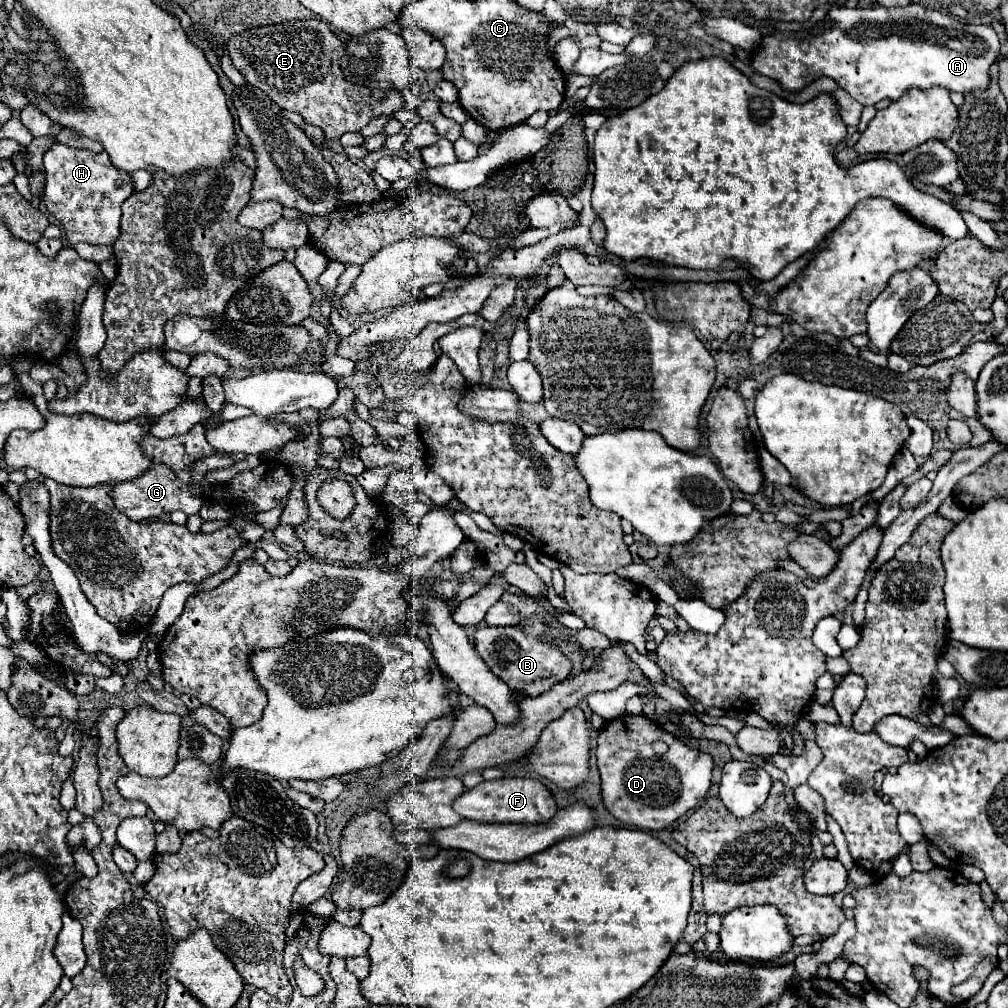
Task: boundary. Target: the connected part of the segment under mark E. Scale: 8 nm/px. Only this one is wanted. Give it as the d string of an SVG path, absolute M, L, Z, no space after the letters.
M294 20L286 24L274 24L274 26L260 26L252 30L244 30L240 34L234 34L226 50L232 58L232 64L242 72L242 76L256 88L264 90L272 102L282 106L284 110L296 112L302 116L304 124L318 126L326 138L338 140L346 132L360 132L370 120L378 116L392 116L396 110L402 108L404 98L400 92L386 92L384 100L374 100L370 90L364 86L352 86L344 80L344 74L340 72L340 56L344 54L344 44L336 38L336 34L330 30L330 26L322 20Z

